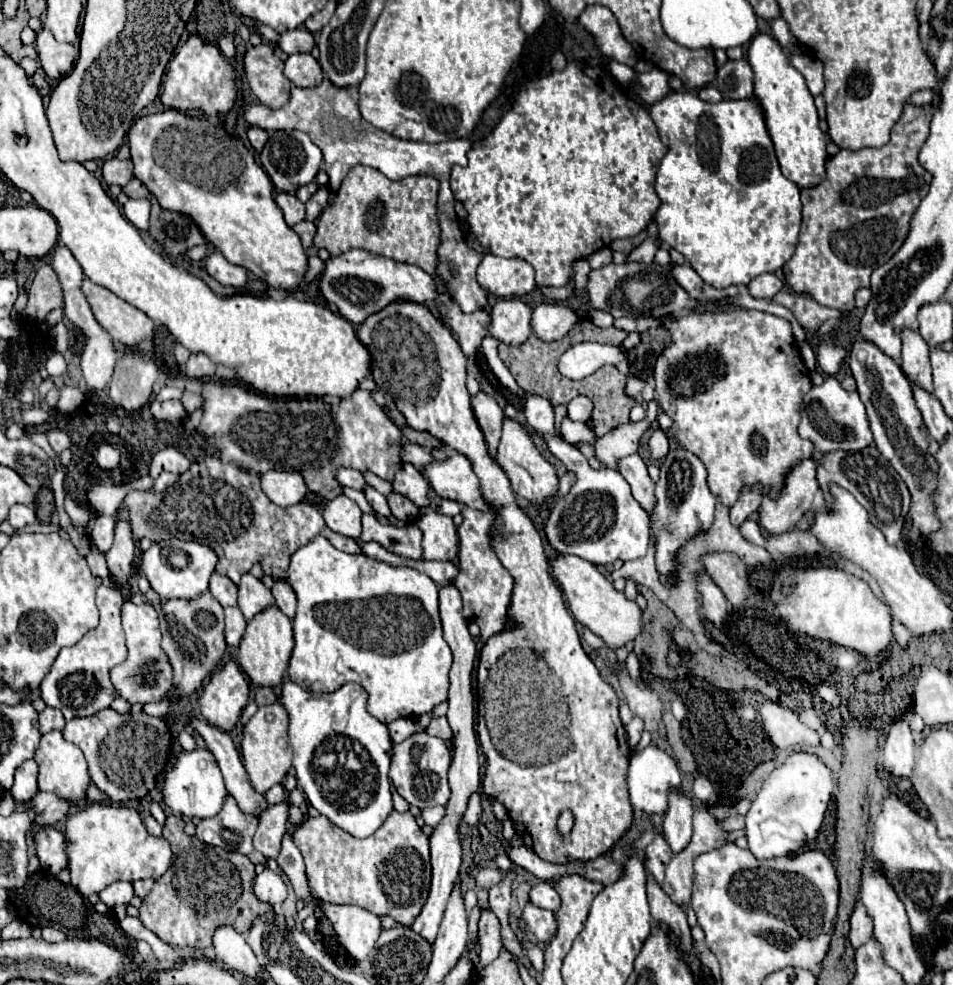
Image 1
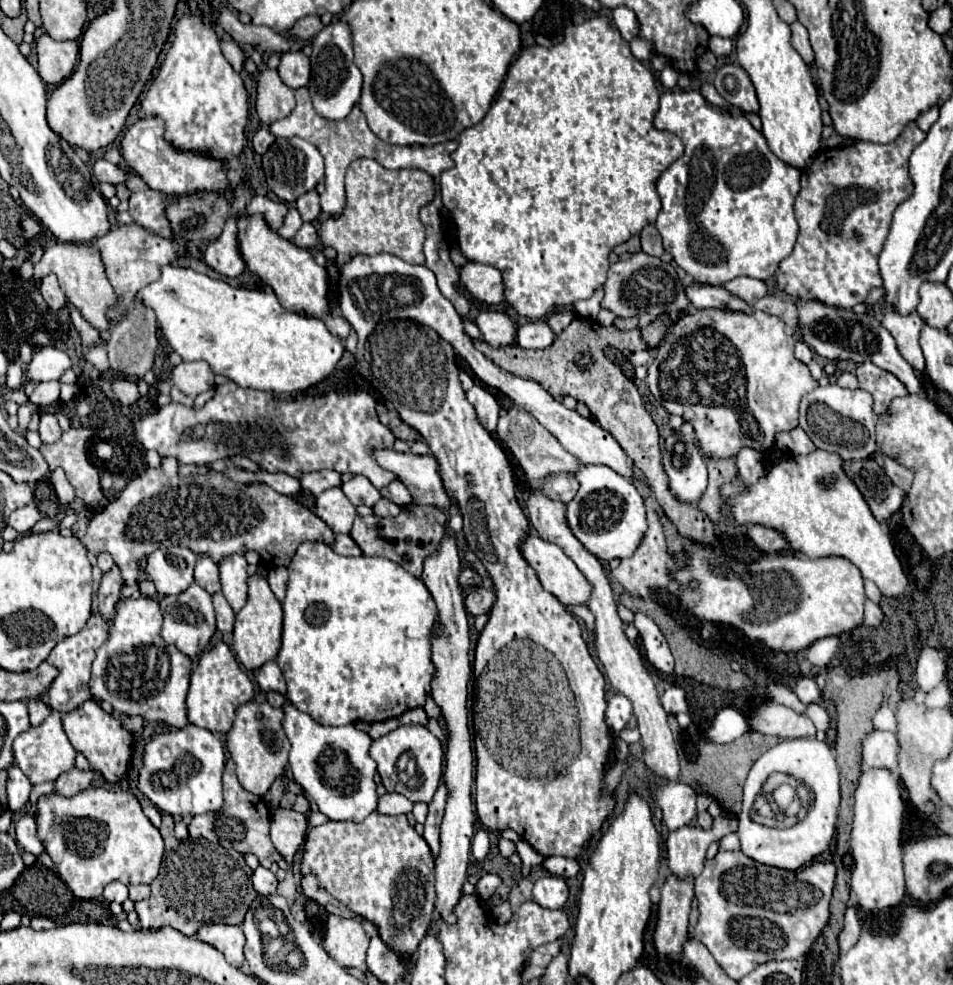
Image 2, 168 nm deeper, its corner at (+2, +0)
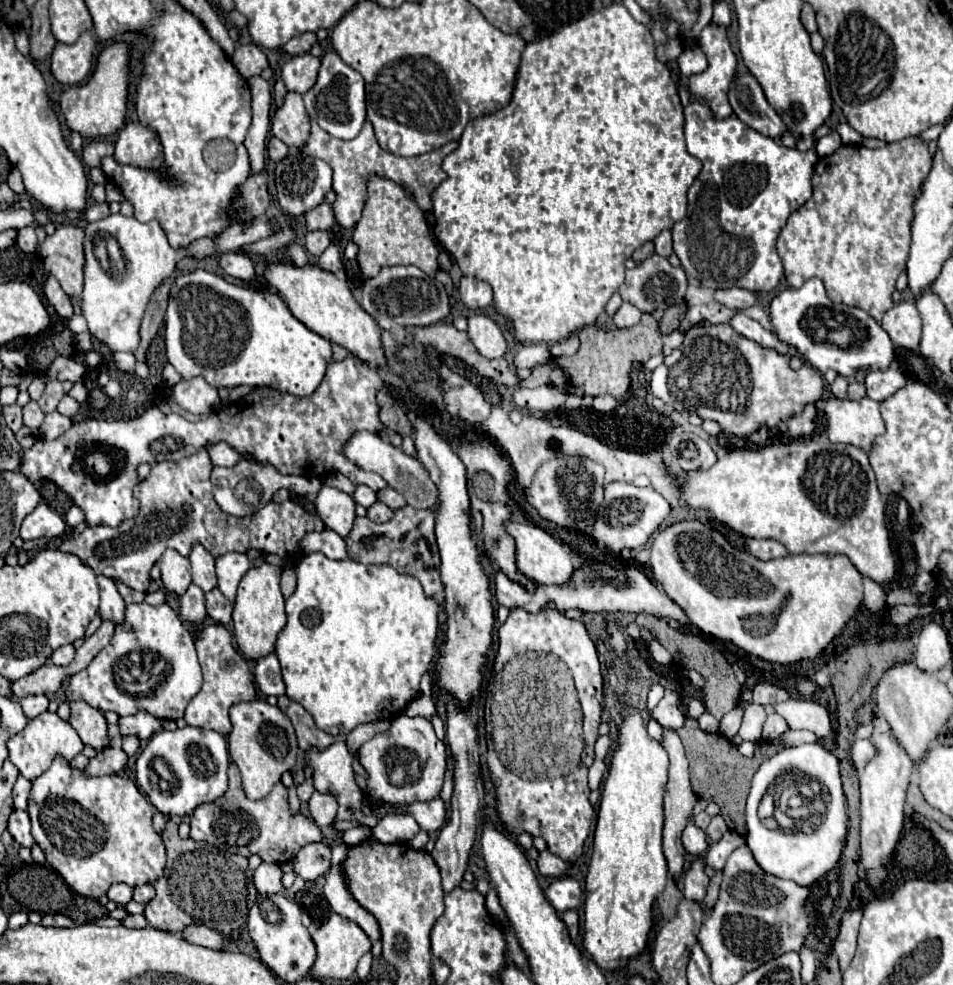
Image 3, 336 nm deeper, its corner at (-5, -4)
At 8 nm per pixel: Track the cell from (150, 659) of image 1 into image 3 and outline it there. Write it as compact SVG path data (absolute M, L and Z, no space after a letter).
M130 603L126 605L126 619L122 627L114 631L110 643L92 659L92 663L80 673L72 675L68 681L70 689L78 693L88 705L98 711L116 711L122 715L134 715L134 711L146 711L156 719L180 719L184 715L190 699L200 691L202 673L198 667L198 657L194 651L194 637L188 631L174 609L166 603L154 607L148 603Z

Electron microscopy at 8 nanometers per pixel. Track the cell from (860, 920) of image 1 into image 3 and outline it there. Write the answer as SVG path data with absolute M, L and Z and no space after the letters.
M850 911L842 917L840 933L834 943L834 953L840 961L840 969L846 969L856 953L856 939L858 939L858 927L860 927L862 911Z

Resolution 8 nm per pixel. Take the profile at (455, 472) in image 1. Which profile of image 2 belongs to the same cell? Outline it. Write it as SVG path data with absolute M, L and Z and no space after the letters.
M373 449L373 459L383 469L395 473L399 481L403 481L415 503L433 507L455 505L443 491L443 481L439 479L433 455L397 453L395 449Z

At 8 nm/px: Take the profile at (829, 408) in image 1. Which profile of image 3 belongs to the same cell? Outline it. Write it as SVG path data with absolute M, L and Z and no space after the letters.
M826 397L816 401L818 411L826 419L826 435L832 443L844 443L844 445L854 445L866 453L870 453L870 447L874 447L874 439L884 433L886 425L880 415L878 403L872 401L870 397L862 397L858 401L852 399L836 399L836 397Z

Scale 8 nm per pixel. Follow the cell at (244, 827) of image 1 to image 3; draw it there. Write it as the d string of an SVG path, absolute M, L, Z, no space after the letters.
M234 763L228 769L228 777L230 777L228 793L214 803L200 805L192 813L190 837L194 841L206 841L222 851L238 853L244 857L250 857L256 853L266 863L276 863L276 865L280 865L284 861L292 861L304 845L322 841L322 833L314 821L306 819L302 813L298 813L298 815L290 813L288 791L282 783L278 783L266 799L250 801L242 791L240 771Z

